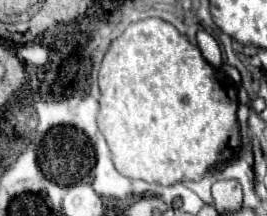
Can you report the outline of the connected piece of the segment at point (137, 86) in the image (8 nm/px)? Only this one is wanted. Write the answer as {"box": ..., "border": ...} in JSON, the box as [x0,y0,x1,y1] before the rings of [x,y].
{"box":[97,17,241,185],"border":[[[149,17],[149,19],[141,19],[141,21],[135,21],[131,23],[115,41],[111,41],[103,61],[101,61],[101,67],[99,67],[99,91],[101,91],[101,97],[99,97],[99,117],[97,117],[97,123],[99,123],[99,129],[113,153],[113,163],[115,163],[115,169],[127,177],[133,177],[133,179],[143,179],[147,183],[159,183],[159,185],[173,185],[173,183],[179,183],[179,181],[199,181],[205,171],[209,171],[213,165],[217,163],[225,163],[227,159],[235,157],[237,151],[239,151],[239,145],[241,145],[241,139],[239,139],[239,123],[237,123],[237,95],[231,91],[233,85],[223,85],[217,81],[215,77],[215,71],[213,67],[203,59],[201,51],[197,45],[191,45],[171,23],[163,21],[163,19],[157,19],[157,17]]]}

